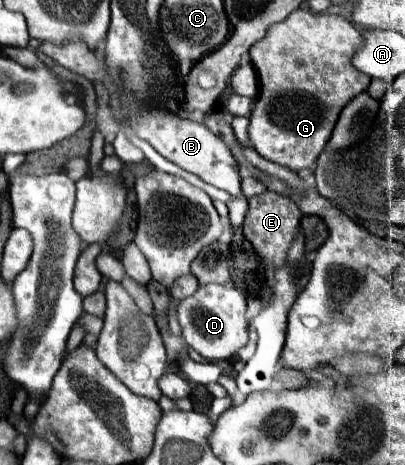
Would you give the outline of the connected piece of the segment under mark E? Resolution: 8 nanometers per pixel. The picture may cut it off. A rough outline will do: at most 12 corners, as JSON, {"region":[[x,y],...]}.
{"region":[[277,192],[249,198],[243,236],[281,268],[303,212]]}

